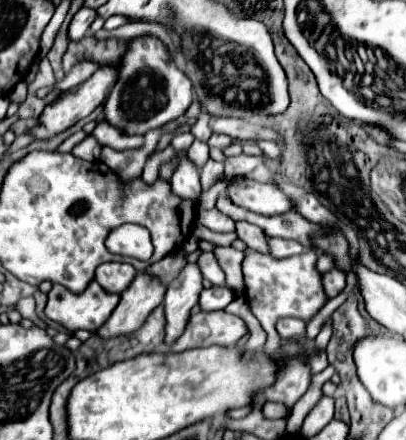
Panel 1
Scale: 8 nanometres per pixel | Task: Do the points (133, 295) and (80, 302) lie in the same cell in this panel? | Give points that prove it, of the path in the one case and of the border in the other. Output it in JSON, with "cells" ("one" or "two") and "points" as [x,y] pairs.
{"cells":"two","points":[[94,333],[111,316],[111,313],[115,310],[115,307],[117,307],[117,305],[119,304],[120,294]]}

